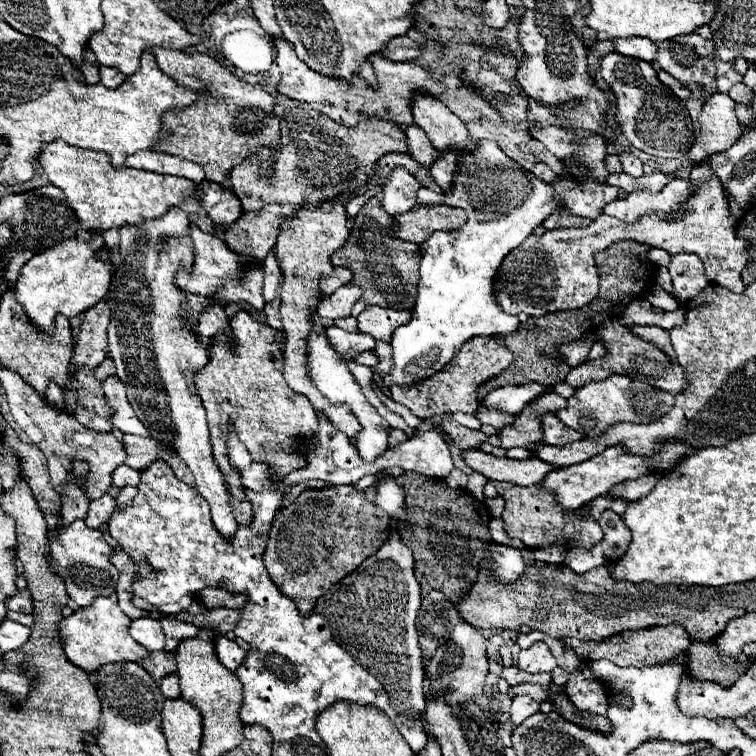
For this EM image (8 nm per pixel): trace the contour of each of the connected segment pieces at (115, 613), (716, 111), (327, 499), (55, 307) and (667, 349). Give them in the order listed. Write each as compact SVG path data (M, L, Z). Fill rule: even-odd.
M115 594L99 596L89 608L79 608L75 614L61 620L61 636L63 636L63 646L65 646L67 658L89 674L93 674L93 672L97 672L97 668L101 668L105 664L113 664L113 662L141 664L151 654L147 648L143 648L129 636L129 632L127 632L129 624L131 624L131 620L119 608Z
M713 94L699 116L697 142L689 150L689 162L701 164L713 154L729 150L743 134L743 128L735 116L735 102L729 94Z
M331 486L333 490L319 490L319 496L313 490L305 490L297 500L283 508L271 526L267 550L265 550L265 568L277 588L295 600L301 616L309 616L315 608L315 602L337 582L353 572L365 558L375 554L385 540L389 538L389 516L369 504L353 486ZM319 512L325 514L319 518ZM361 516L367 516L367 526L361 522ZM331 528L335 534L335 544L331 556L323 548L323 532ZM369 542L369 544L367 544Z
M93 234L91 242L81 242L75 236L35 254L21 268L19 280L15 284L15 300L23 306L25 316L29 318L29 322L33 322L35 328L39 328L39 332L53 334L57 314L73 318L107 296L111 264L107 258L103 258L103 254L99 254L103 252L103 248L105 242L99 234Z
M631 326L631 330L641 336L643 340L659 346L671 360L675 360L675 352L673 352L673 346L671 346L671 340L669 340L669 332L667 330L661 330L661 328L655 328L655 326Z

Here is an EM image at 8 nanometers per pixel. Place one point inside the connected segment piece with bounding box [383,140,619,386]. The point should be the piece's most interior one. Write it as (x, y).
(455, 302)

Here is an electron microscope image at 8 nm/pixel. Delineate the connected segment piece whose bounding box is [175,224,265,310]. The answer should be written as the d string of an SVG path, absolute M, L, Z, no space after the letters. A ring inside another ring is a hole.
M191 224L189 228L189 236L193 240L193 248L195 248L195 262L191 270L179 268L177 276L175 276L175 284L179 288L183 288L183 292L195 292L201 296L209 296L209 298L217 298L217 300L225 300L225 302L249 302L253 308L263 310L265 308L265 300L263 300L263 266L257 268L251 266L245 270L245 278L239 278L239 256L235 256L227 244L213 234L205 234L201 232L195 224Z

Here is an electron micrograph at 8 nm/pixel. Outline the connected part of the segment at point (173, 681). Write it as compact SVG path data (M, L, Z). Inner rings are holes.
M177 674L165 676L161 680L159 688L161 688L161 692L163 692L165 698L179 698L179 678L177 678Z

